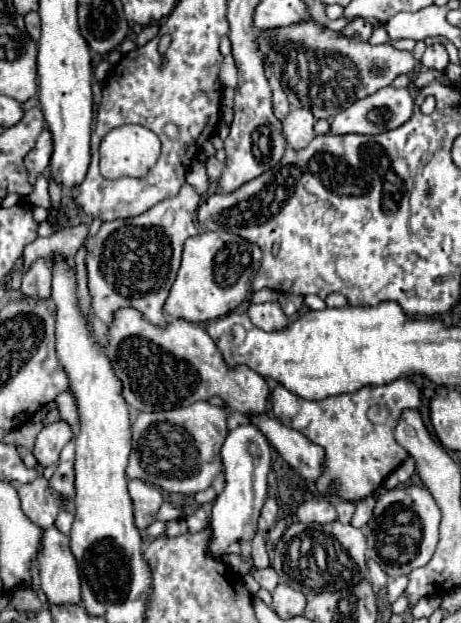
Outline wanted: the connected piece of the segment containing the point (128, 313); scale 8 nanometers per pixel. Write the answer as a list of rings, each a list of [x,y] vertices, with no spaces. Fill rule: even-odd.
[[[120,308],[108,326],[104,354],[114,374],[122,380],[122,396],[128,406],[140,412],[160,412],[190,406],[198,400],[220,396],[230,410],[242,414],[268,412],[270,386],[266,380],[246,366],[230,370],[222,360],[208,332],[188,320],[172,320],[164,328],[144,320],[136,308]]]

